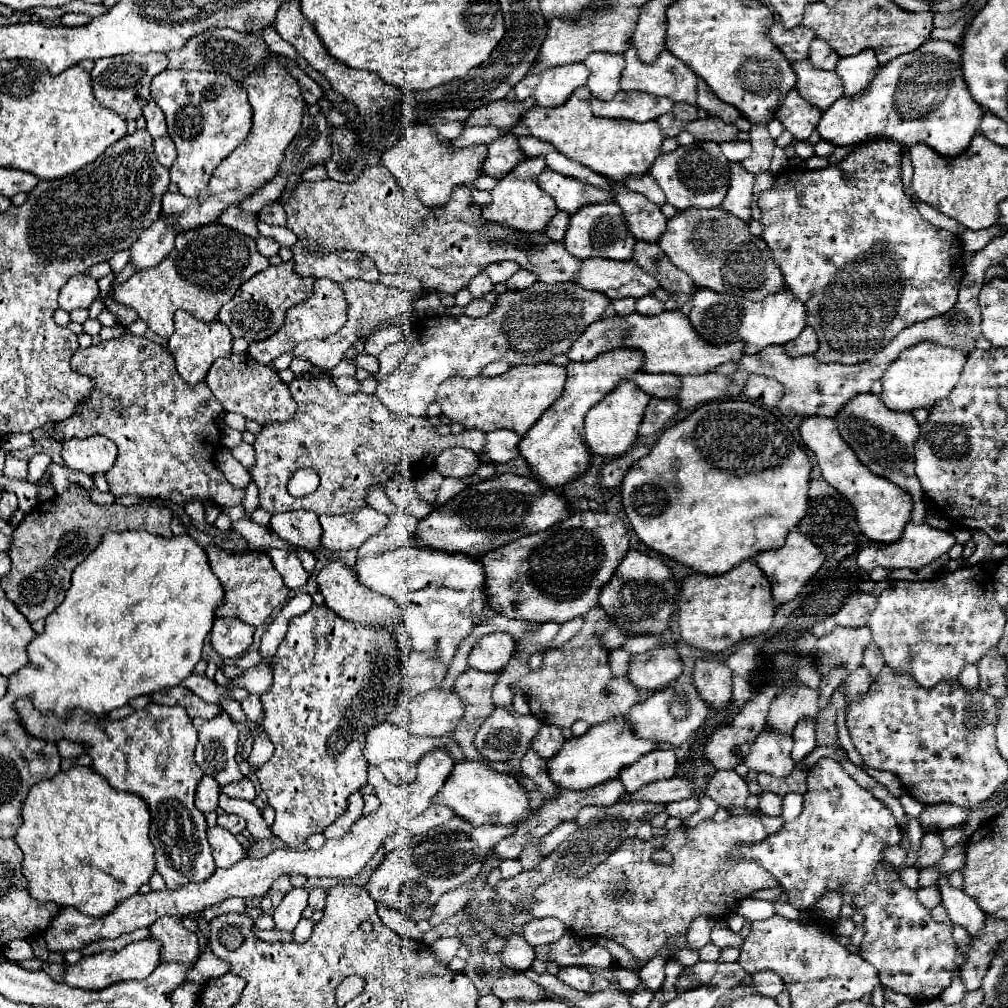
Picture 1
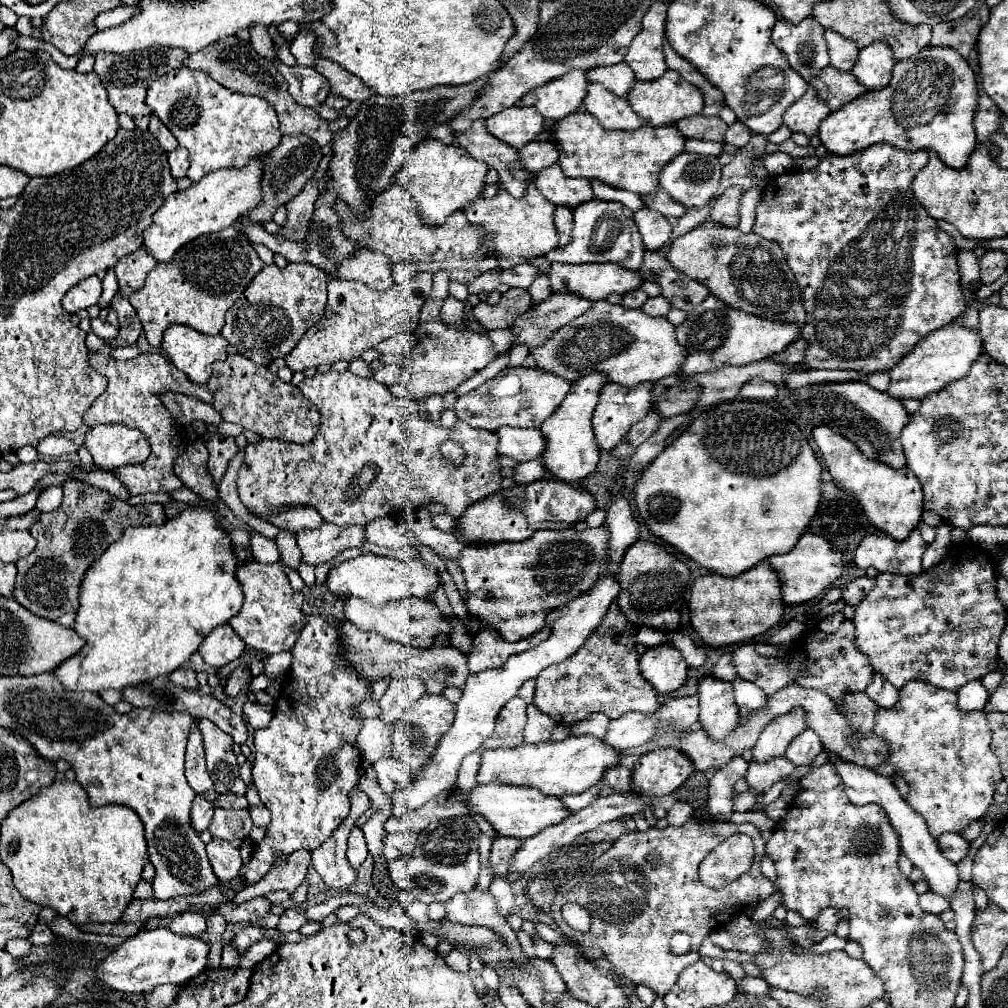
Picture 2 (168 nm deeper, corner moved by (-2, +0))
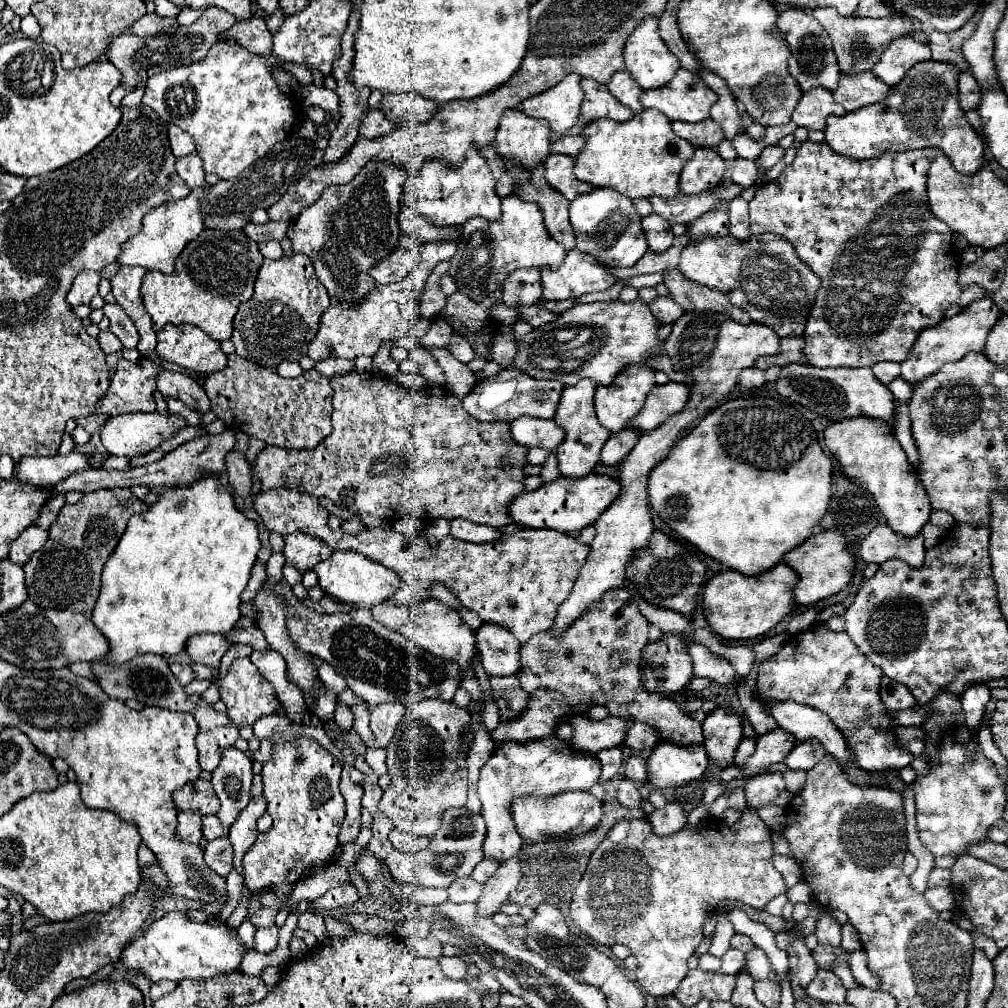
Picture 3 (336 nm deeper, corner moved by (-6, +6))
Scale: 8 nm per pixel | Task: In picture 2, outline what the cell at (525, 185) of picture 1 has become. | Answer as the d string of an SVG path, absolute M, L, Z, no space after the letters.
M530 183L522 199L514 199L508 191L500 189L494 199L480 199L464 209L472 225L480 225L484 233L484 249L490 249L498 259L498 267L510 269L512 265L528 263L536 257L542 257L558 247L558 233L552 225L554 205L544 199L544 195Z

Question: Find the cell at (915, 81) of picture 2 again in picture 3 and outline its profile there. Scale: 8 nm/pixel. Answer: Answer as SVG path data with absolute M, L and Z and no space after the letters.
M924 61L912 65L900 85L892 87L880 103L850 111L846 115L830 115L826 119L826 143L832 151L852 159L872 159L886 151L908 151L922 147L942 149L956 171L976 173L984 163L982 139L966 121L956 99L956 79L960 67L946 61Z

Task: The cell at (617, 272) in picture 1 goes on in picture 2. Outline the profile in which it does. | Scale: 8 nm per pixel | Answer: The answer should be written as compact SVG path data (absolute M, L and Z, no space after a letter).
M552 263L548 269L550 289L552 293L572 293L588 301L606 299L610 293L624 295L632 289L638 289L642 283L642 277L638 273L632 273L628 269L620 269L620 265L612 263L582 263L582 265L566 265L566 263Z

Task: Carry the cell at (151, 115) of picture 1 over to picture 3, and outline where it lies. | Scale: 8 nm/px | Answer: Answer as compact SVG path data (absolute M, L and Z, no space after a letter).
M168 125L168 139L170 139L170 145L172 145L172 153L176 157L194 153L194 141L192 141L192 137L188 133L184 133L180 127Z

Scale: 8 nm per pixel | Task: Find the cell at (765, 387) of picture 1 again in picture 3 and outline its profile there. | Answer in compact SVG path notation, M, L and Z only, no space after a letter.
M758 367L744 369L744 371L740 373L740 379L738 379L738 383L740 383L744 389L760 387L760 385L764 385L764 383L766 383L766 377L764 377L764 375L766 375L766 373L764 373L762 369L758 369Z

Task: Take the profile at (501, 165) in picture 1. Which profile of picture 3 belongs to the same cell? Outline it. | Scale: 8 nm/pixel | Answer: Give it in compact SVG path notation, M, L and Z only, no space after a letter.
M564 135L556 141L552 141L552 153L564 153L564 155L576 155L582 149L584 141L580 135Z

